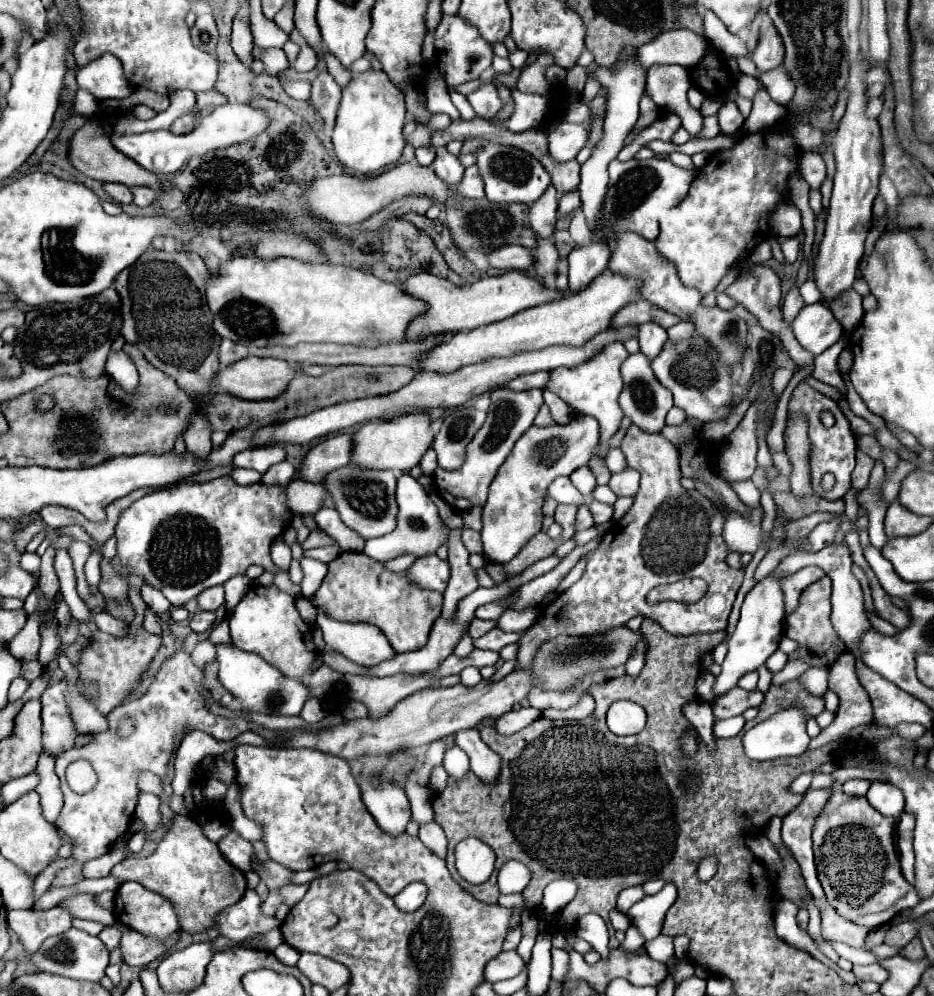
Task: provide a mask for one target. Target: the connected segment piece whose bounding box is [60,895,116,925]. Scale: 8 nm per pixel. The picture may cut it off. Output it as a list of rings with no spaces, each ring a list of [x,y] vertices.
[[[74,895],[74,897],[68,897],[66,901],[62,901],[60,905],[68,905],[70,913],[74,917],[80,917],[80,919],[92,919],[92,921],[100,921],[104,925],[112,925],[116,921],[114,913],[98,907],[94,901],[92,901],[92,895]]]

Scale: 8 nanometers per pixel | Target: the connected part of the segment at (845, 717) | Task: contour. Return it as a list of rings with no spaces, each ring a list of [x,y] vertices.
[[[848,651],[842,653],[830,667],[830,689],[840,697],[840,709],[832,725],[822,729],[820,735],[812,739],[810,749],[838,741],[852,727],[872,723],[872,703],[868,701],[868,693],[864,693],[854,667],[856,659]]]

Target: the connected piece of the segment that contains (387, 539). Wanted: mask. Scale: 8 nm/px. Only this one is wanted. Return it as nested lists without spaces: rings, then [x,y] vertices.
[[[408,473],[398,477],[398,489],[396,489],[396,499],[398,499],[398,525],[392,533],[376,539],[368,539],[364,553],[376,561],[388,561],[394,557],[400,557],[404,553],[412,553],[418,559],[426,555],[434,555],[440,545],[446,543],[450,529],[442,523],[436,505],[428,497],[426,489]]]

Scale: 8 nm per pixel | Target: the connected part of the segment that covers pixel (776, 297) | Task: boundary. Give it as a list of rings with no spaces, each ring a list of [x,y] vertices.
[[[754,265],[746,275],[738,277],[732,285],[726,287],[726,295],[730,295],[736,303],[744,305],[758,319],[758,323],[766,331],[778,335],[782,339],[784,349],[790,353],[790,357],[792,357],[792,361],[796,365],[802,367],[802,365],[810,365],[814,361],[814,357],[804,347],[800,347],[800,343],[796,341],[792,329],[782,321],[782,311],[780,311],[780,299],[782,299],[782,295],[780,295],[780,277],[774,273],[774,269],[770,269],[766,265]]]

